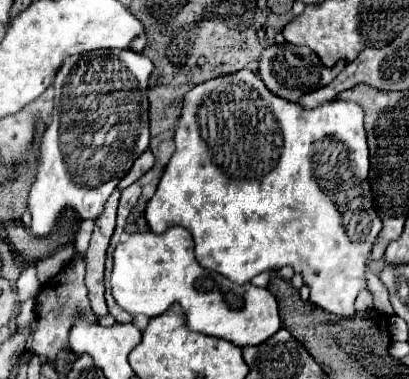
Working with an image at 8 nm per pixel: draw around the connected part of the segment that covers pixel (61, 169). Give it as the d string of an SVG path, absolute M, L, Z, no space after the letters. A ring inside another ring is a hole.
M101 49L101 51L91 51L91 53L83 53L83 55L69 55L63 65L59 67L59 71L53 77L53 89L55 89L55 99L53 99L53 115L51 115L51 123L45 127L45 133L41 137L39 143L39 161L37 161L37 175L29 187L29 195L27 195L27 209L31 211L33 217L33 233L35 235L49 235L57 217L61 215L61 211L65 207L71 207L75 213L85 213L85 219L97 219L103 213L105 201L111 195L111 191L119 185L119 181L125 177L125 173L131 169L133 161L149 147L149 101L147 101L147 89L149 89L149 77L153 73L153 63L141 55L135 53L131 49Z

